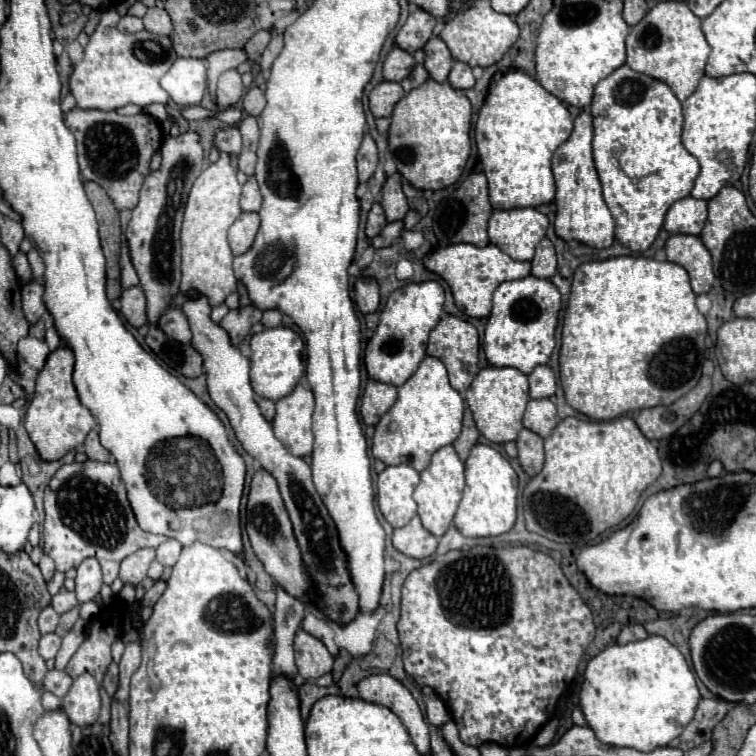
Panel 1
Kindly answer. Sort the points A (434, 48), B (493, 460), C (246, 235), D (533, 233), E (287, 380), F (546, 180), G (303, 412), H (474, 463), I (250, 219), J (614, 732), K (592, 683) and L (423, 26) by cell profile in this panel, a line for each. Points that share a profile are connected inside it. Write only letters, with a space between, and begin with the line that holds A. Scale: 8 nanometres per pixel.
A
B H
C I
D
E
F
G
J K
L

